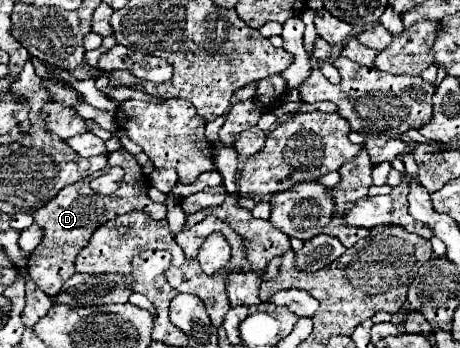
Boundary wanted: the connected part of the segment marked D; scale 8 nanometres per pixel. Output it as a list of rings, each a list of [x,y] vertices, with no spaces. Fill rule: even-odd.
[[[124,148],[118,152],[112,152],[108,158],[108,166],[130,166],[130,172],[126,174],[122,186],[114,194],[110,196],[96,194],[88,184],[90,178],[84,178],[84,180],[70,184],[68,188],[62,188],[54,200],[50,200],[46,206],[34,212],[34,222],[40,224],[40,228],[44,230],[44,236],[38,248],[28,256],[30,260],[28,274],[30,274],[30,280],[34,280],[34,284],[42,288],[48,296],[58,294],[64,282],[74,274],[76,254],[88,244],[88,238],[100,224],[120,214],[126,214],[130,210],[144,210],[154,220],[166,218],[166,204],[154,204],[148,198],[148,182],[142,174],[142,166],[136,162],[132,154],[128,154]]]

